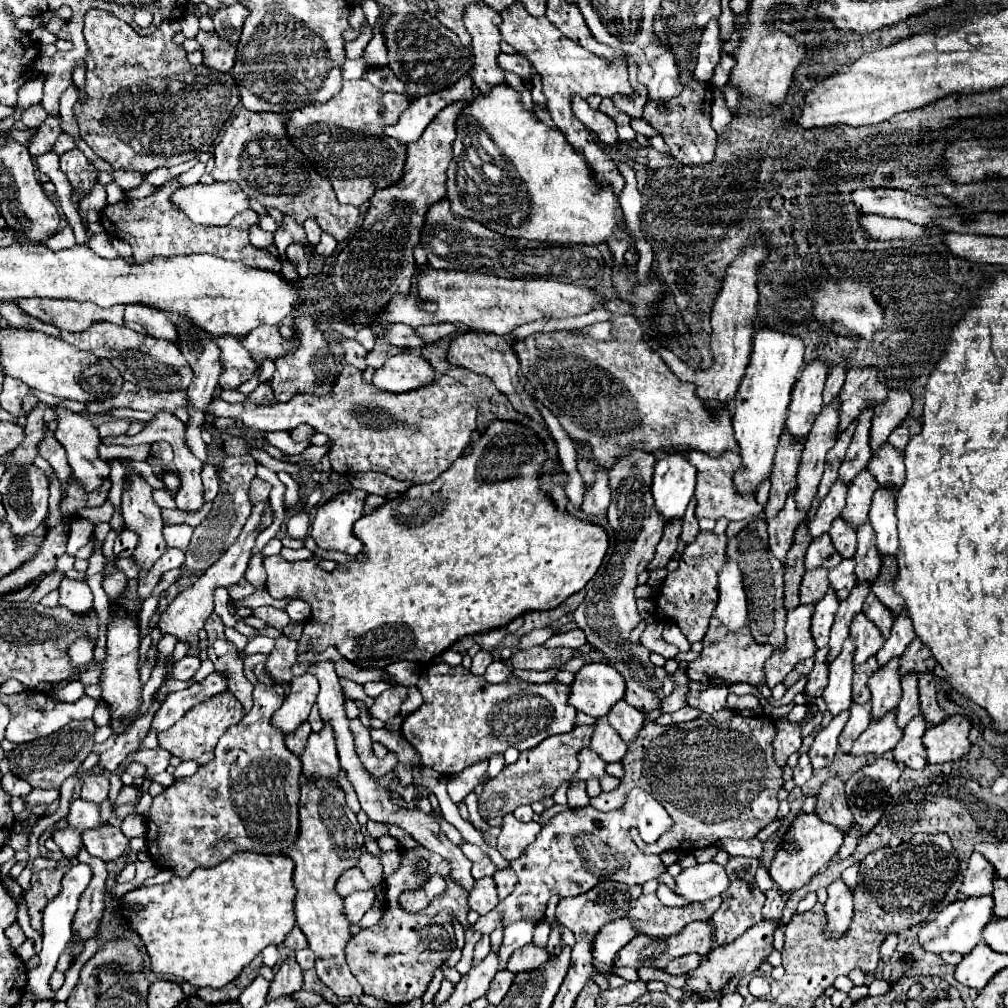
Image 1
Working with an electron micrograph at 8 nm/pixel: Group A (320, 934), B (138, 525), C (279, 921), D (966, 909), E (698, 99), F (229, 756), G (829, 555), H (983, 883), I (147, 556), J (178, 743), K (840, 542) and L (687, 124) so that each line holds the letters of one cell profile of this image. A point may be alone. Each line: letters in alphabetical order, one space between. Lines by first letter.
A
B I
C
D
E L
F
G
H
J
K

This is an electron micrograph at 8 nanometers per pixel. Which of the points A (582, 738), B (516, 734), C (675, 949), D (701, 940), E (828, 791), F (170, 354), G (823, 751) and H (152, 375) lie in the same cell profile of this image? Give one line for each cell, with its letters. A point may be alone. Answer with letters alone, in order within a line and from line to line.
A
B
C D
E
F H
G

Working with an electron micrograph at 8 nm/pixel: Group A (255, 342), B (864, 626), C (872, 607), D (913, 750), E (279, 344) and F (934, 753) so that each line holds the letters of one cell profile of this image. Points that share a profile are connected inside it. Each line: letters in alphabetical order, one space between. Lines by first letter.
A E
B
C
D
F

